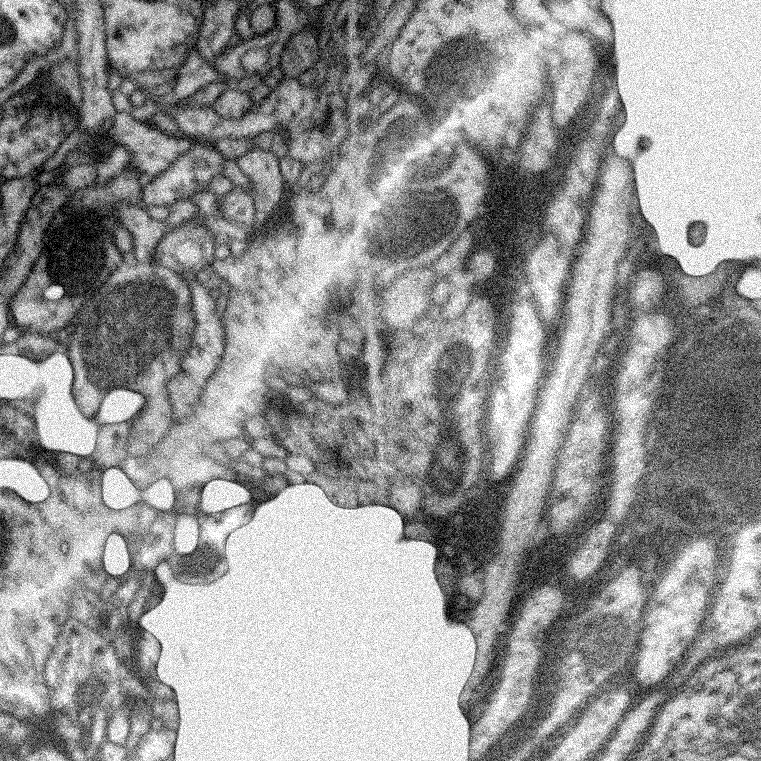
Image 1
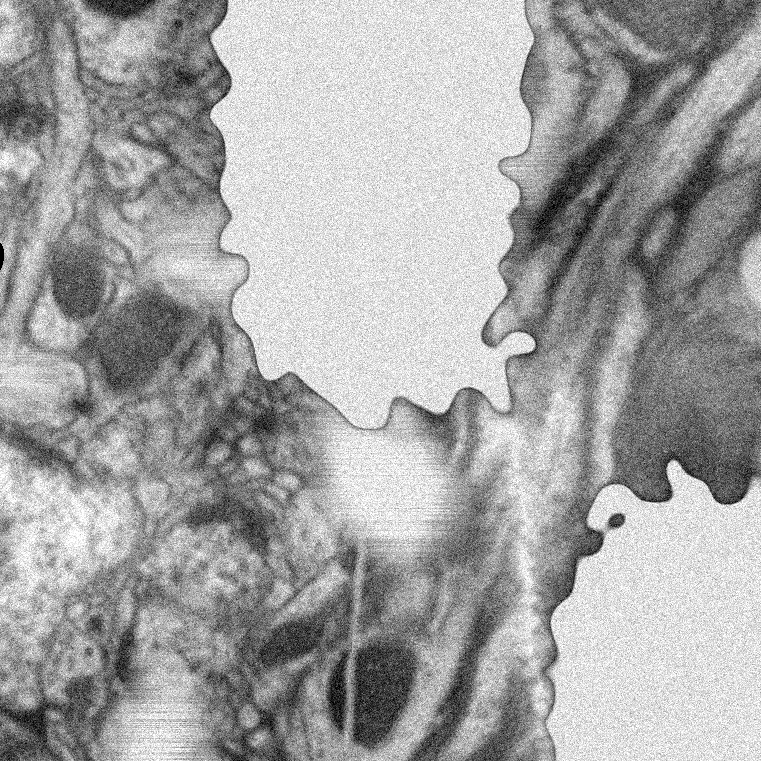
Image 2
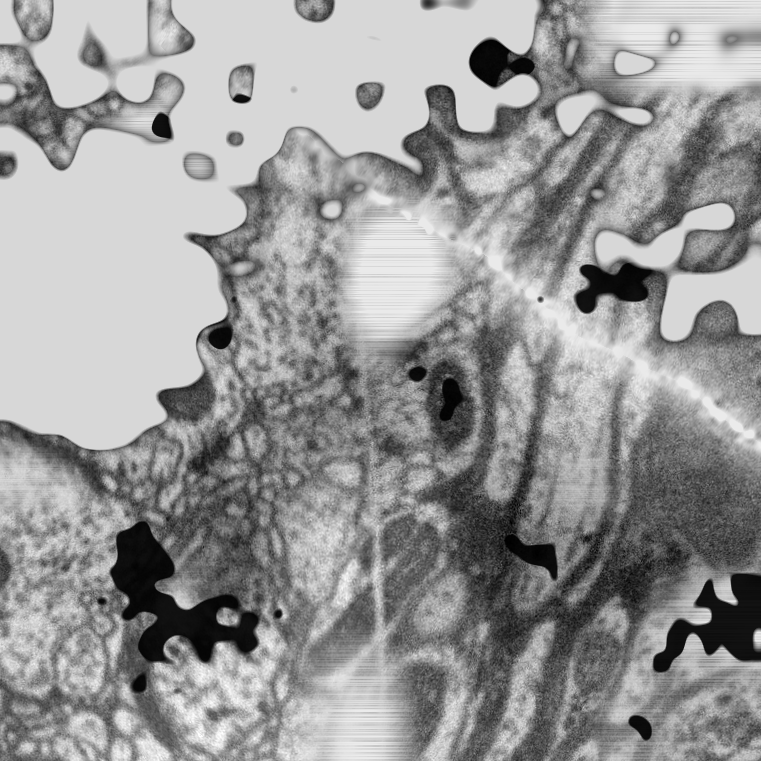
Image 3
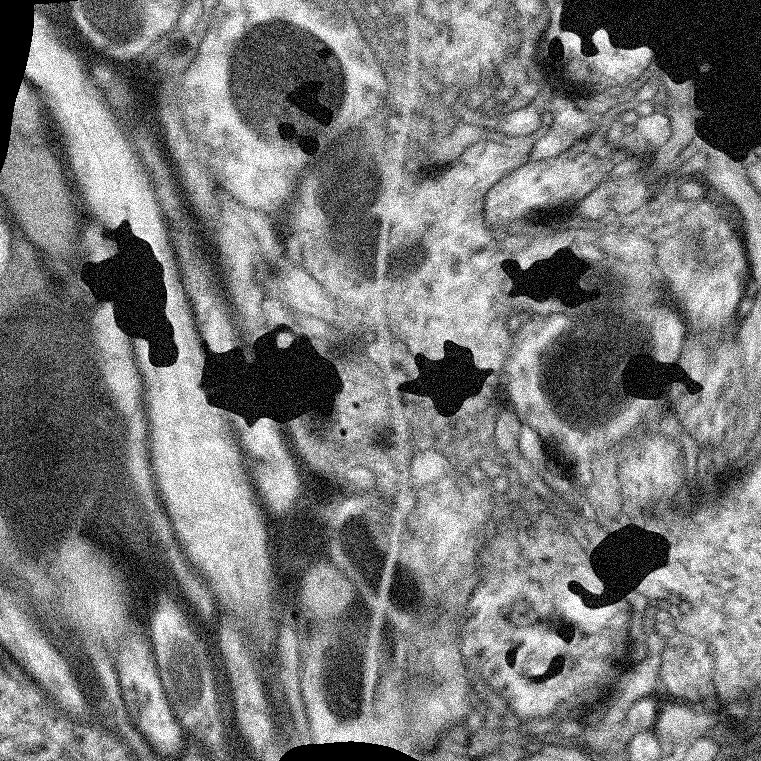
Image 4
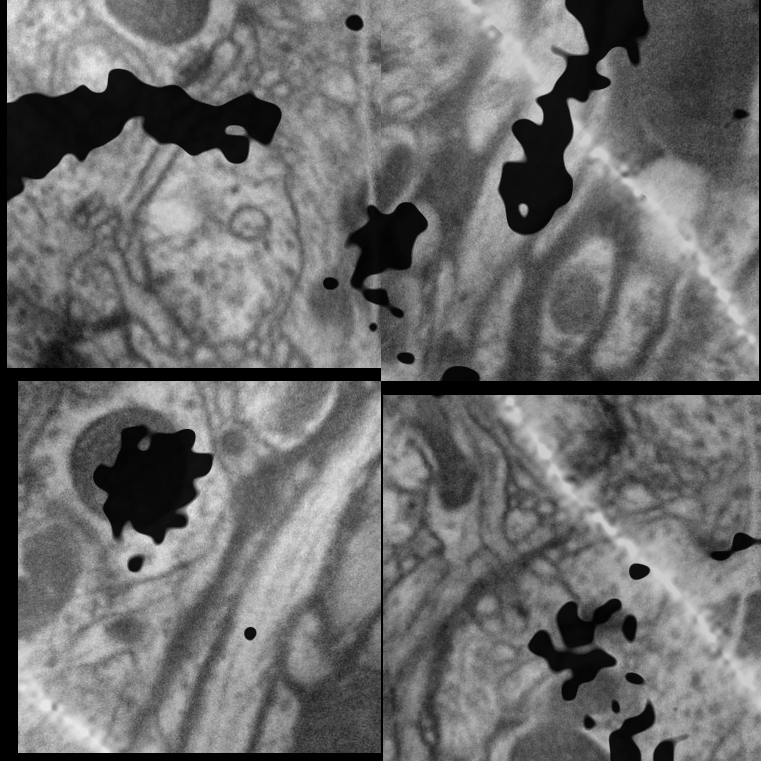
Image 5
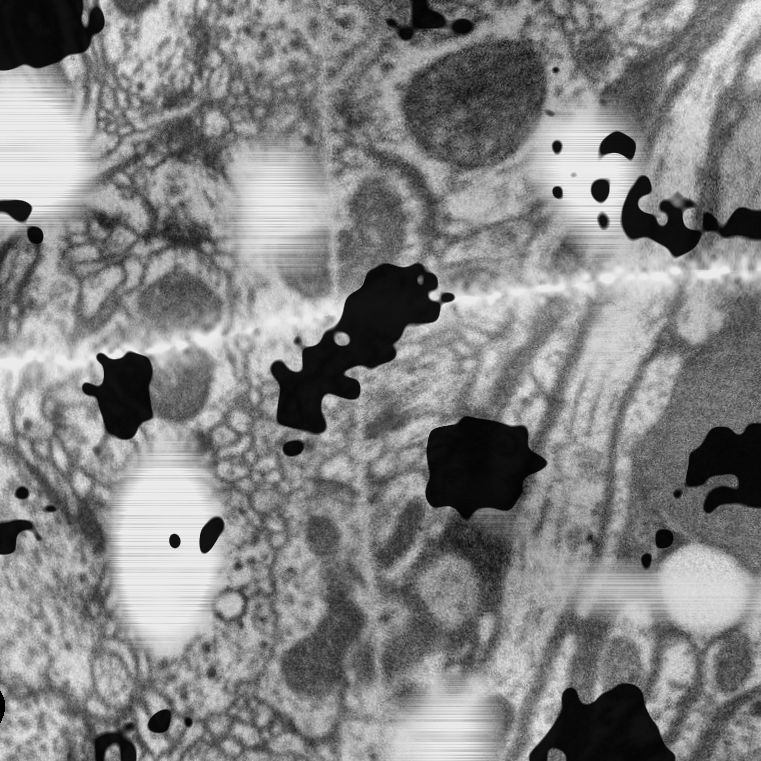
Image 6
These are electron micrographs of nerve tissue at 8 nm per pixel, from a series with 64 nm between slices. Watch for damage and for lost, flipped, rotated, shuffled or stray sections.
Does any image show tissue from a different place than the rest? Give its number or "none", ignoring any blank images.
none

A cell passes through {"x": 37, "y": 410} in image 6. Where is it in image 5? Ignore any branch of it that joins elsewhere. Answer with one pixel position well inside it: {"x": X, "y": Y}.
{"x": 50, "y": 21}

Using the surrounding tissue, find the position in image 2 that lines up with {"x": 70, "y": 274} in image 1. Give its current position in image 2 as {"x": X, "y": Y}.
{"x": 76, "y": 292}

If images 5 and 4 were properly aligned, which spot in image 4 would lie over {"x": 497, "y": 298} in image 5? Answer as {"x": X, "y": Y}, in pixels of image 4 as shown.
{"x": 242, "y": 664}

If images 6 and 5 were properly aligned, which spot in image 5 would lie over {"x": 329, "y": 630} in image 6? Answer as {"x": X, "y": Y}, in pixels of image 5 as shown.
{"x": 344, "y": 264}

